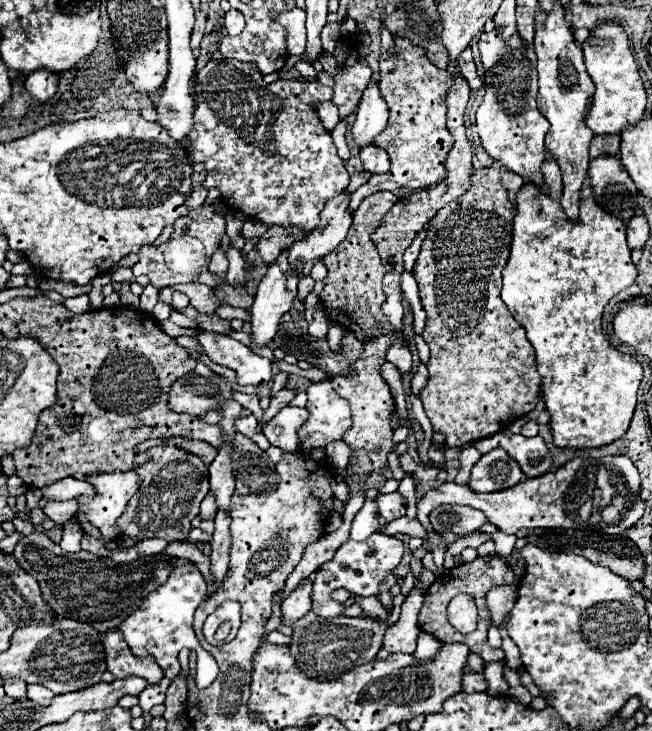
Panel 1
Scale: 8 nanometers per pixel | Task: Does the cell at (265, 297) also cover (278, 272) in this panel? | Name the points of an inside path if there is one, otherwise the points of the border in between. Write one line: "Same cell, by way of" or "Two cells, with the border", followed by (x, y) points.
Same cell, by way of (268, 284)

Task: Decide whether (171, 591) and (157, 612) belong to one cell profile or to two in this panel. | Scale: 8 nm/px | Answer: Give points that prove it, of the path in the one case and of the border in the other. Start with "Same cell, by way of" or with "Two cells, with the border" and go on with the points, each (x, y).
Same cell, by way of (170, 604)

